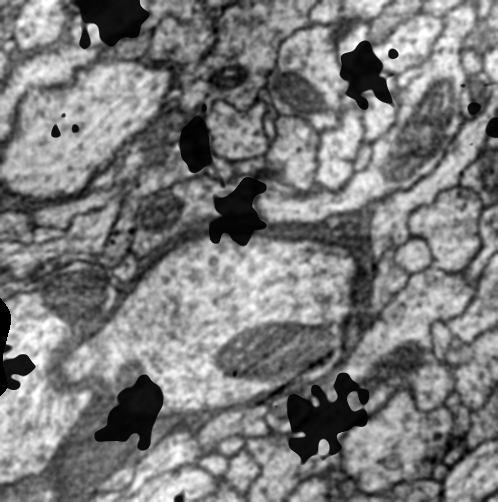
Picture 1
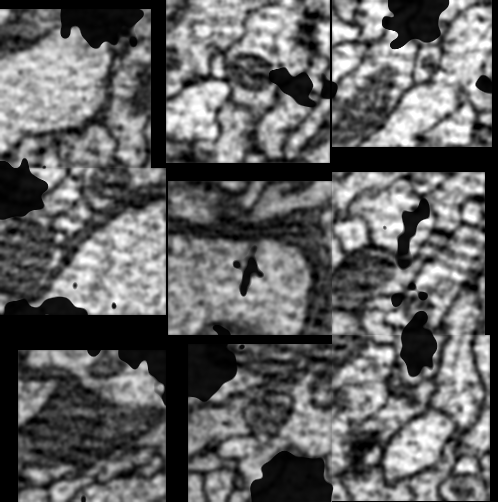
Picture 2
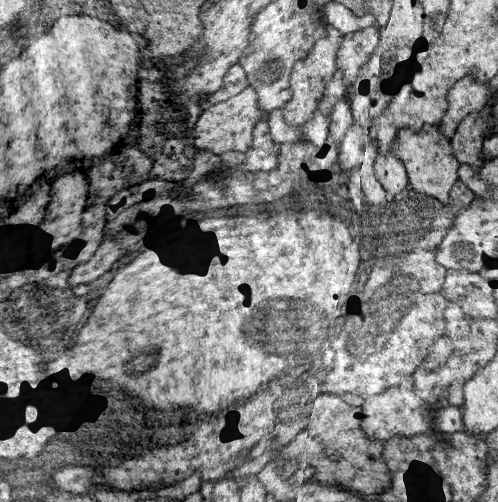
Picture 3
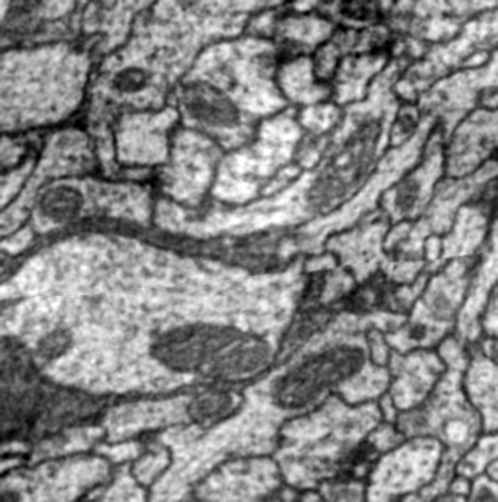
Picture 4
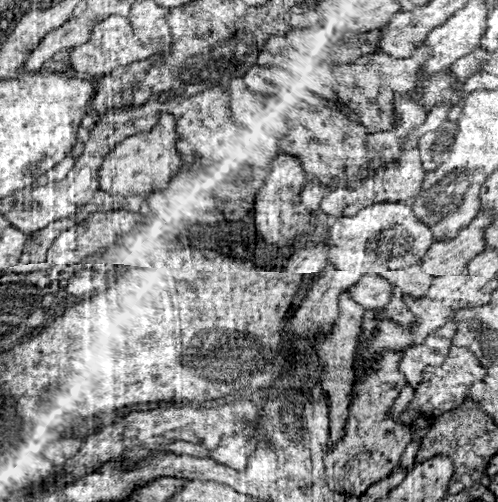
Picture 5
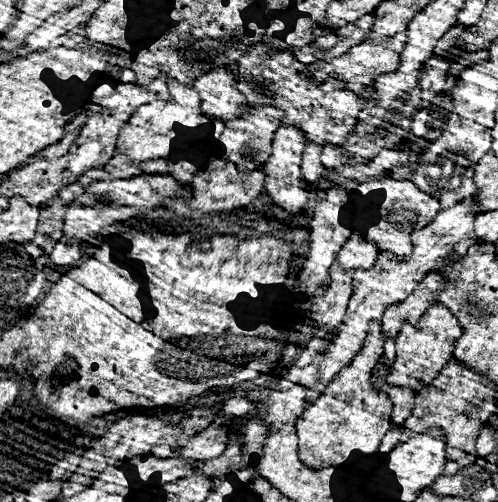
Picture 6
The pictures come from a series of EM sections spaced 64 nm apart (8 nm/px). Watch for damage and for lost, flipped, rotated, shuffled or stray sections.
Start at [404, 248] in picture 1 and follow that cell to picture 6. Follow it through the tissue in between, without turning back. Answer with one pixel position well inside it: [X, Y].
[358, 254]

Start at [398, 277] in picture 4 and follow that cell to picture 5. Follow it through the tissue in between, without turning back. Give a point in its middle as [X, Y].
[383, 239]

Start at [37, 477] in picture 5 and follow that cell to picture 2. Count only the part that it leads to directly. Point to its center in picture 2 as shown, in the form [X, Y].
[60, 492]

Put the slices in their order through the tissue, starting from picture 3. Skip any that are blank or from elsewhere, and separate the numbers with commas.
3, 2, 4, 1, 6, 5

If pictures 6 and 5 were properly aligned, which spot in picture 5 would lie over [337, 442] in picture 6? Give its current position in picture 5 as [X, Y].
[361, 469]

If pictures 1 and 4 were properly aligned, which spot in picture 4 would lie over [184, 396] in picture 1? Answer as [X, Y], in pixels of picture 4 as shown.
[104, 378]

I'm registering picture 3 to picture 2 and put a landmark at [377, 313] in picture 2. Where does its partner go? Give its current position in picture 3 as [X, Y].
[427, 258]

